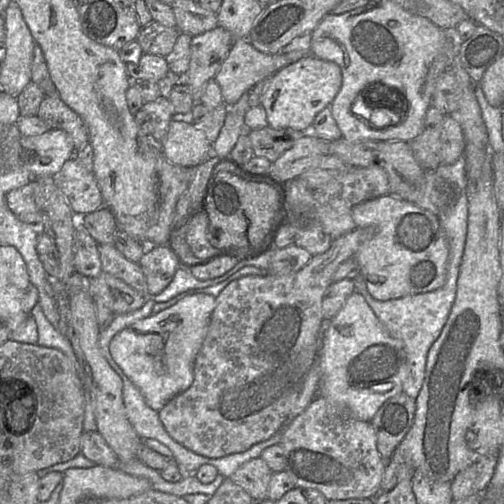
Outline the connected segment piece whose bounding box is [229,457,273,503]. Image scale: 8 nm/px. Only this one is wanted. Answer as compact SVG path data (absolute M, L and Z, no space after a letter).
M259 457L245 462L229 478L258 503L267 499L272 474L265 461Z

